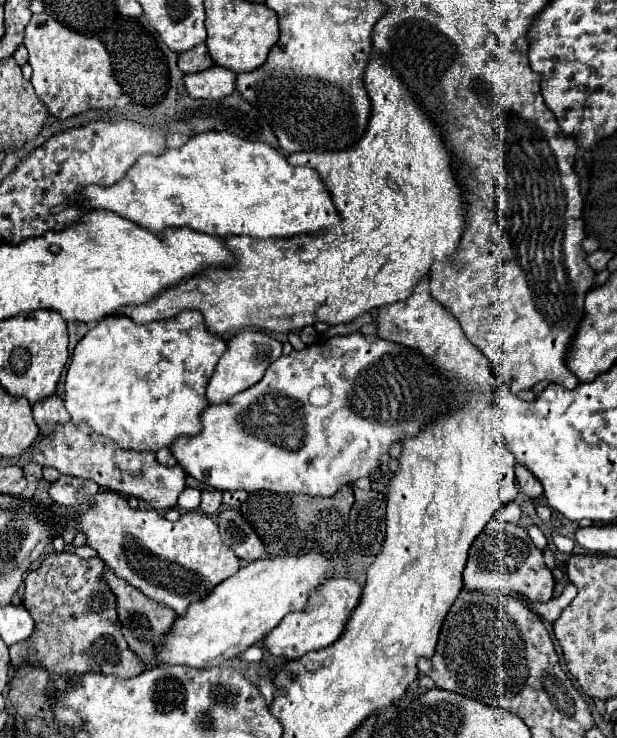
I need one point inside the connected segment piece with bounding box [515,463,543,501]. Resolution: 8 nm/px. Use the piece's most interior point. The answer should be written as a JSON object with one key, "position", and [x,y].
{"position":[528,482]}

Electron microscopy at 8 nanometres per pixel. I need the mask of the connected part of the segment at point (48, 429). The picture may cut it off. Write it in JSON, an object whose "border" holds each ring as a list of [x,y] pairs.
{"border":[[[49,395],[49,399],[41,399],[33,405],[33,419],[35,419],[35,423],[43,435],[53,433],[53,427],[59,421],[65,421],[69,417],[71,415],[67,413],[63,399],[59,395]]]}

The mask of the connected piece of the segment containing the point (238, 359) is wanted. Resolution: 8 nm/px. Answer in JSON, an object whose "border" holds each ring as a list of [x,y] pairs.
{"border":[[[243,329],[233,333],[227,339],[227,349],[217,361],[217,367],[207,383],[207,401],[209,403],[227,403],[233,395],[253,387],[265,375],[265,369],[281,355],[281,343],[273,339],[269,333]]]}

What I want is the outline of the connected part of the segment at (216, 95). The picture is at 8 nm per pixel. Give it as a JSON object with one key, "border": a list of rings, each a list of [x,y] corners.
{"border":[[[213,65],[209,71],[187,73],[185,89],[193,99],[223,99],[235,91],[235,73]]]}

